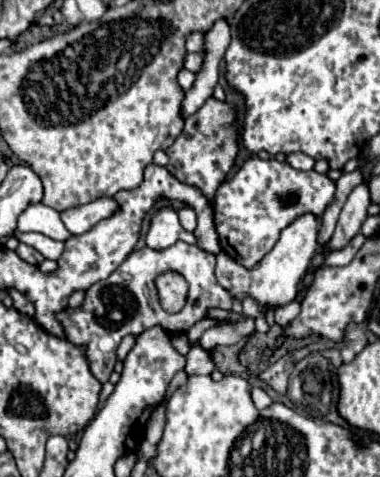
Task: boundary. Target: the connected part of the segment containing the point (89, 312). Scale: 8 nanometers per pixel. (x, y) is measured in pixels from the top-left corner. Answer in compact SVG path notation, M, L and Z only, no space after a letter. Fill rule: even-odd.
M176 242L174 246L166 250L152 250L152 248L140 248L132 252L112 274L110 278L92 284L86 290L86 300L80 308L66 308L58 314L58 318L64 324L66 338L82 346L86 352L86 360L90 366L90 372L96 380L102 384L108 382L114 364L116 364L116 348L120 340L128 334L138 336L146 328L162 326L168 332L186 332L190 326L206 318L208 310L220 308L220 310L232 310L232 294L222 288L214 276L216 268L216 256L200 250L196 244ZM166 270L174 270L182 274L188 282L188 298L180 312L170 314L162 310L158 302L158 288L156 278L158 274L164 274Z

